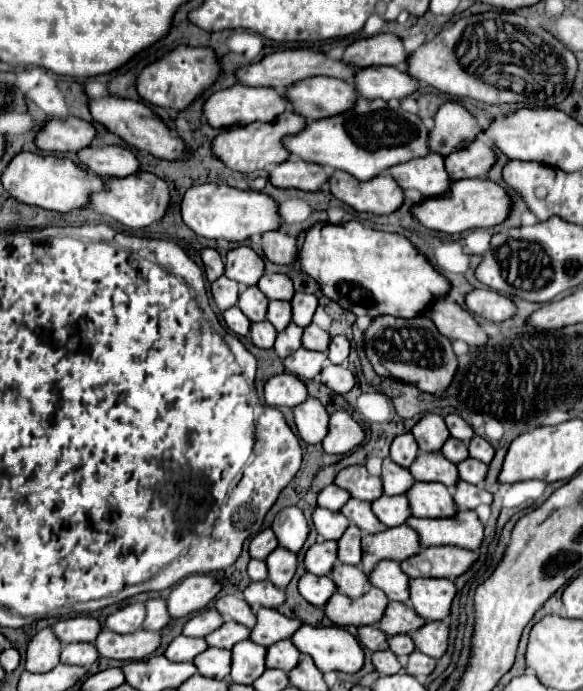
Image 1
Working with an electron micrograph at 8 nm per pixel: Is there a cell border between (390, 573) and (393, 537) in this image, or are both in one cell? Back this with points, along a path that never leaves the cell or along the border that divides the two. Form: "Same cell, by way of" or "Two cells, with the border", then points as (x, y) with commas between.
Two cells, with the border (368, 575), (373, 569), (375, 569), (376, 564), (379, 564), (382, 560), (395, 560), (396, 562), (400, 563)

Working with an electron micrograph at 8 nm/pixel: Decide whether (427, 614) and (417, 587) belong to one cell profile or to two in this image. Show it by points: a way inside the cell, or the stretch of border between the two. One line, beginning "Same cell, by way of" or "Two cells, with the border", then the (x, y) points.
Same cell, by way of (420, 599)

